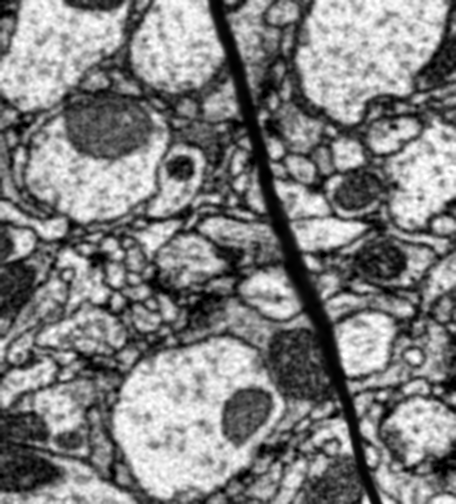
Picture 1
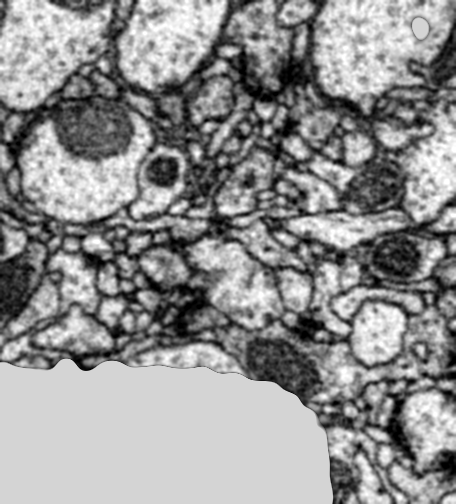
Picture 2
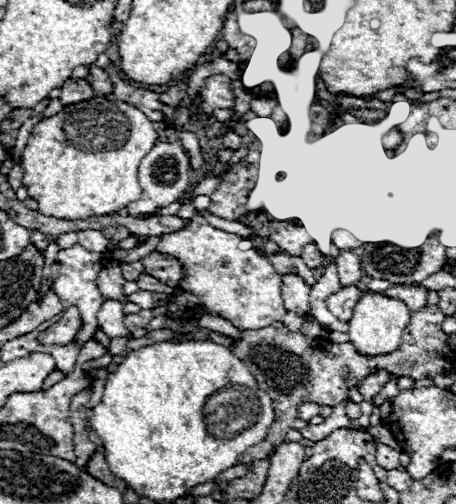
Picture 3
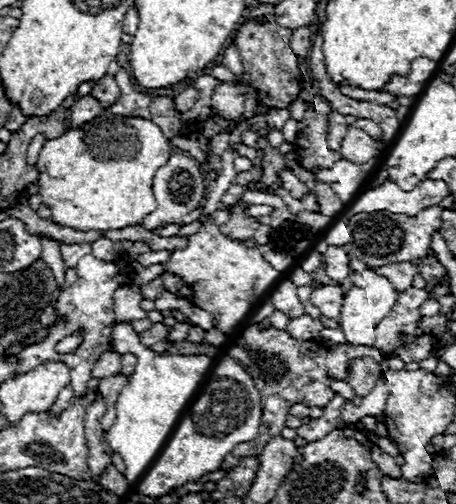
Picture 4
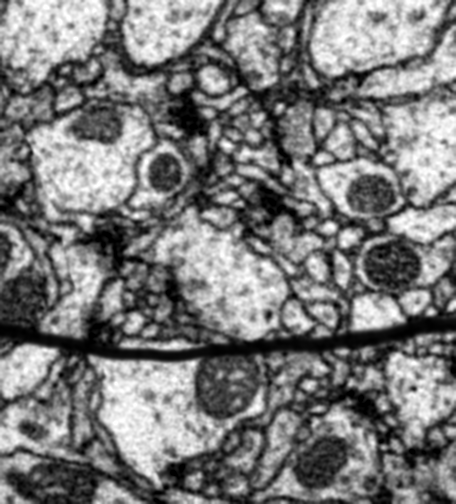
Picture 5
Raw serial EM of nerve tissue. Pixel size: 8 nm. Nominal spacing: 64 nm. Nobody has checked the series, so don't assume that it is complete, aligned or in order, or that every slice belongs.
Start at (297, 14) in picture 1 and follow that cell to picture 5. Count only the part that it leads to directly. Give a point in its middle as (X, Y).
(285, 6)

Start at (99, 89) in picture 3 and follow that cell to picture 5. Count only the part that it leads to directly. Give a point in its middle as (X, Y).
(86, 74)

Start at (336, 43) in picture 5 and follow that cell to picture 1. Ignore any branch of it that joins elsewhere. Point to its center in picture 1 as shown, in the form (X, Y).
(380, 13)

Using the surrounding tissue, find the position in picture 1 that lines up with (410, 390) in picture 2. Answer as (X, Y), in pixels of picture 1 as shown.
(399, 393)

